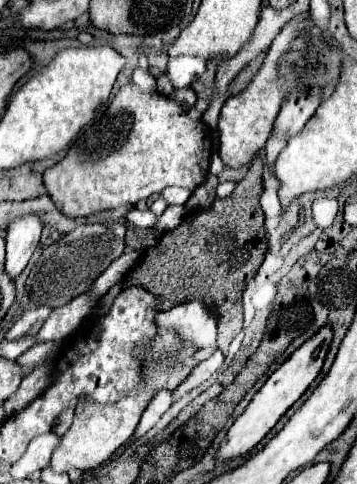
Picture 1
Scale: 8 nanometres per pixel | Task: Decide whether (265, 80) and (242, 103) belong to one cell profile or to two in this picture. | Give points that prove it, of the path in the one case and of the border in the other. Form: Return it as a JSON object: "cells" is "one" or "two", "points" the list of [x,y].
{"cells":"one","points":[[253,94]]}

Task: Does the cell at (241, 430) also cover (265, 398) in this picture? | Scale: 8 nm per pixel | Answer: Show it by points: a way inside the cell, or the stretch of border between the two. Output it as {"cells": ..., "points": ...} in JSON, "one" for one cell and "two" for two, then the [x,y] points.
{"cells":"one","points":[[255,415]]}

